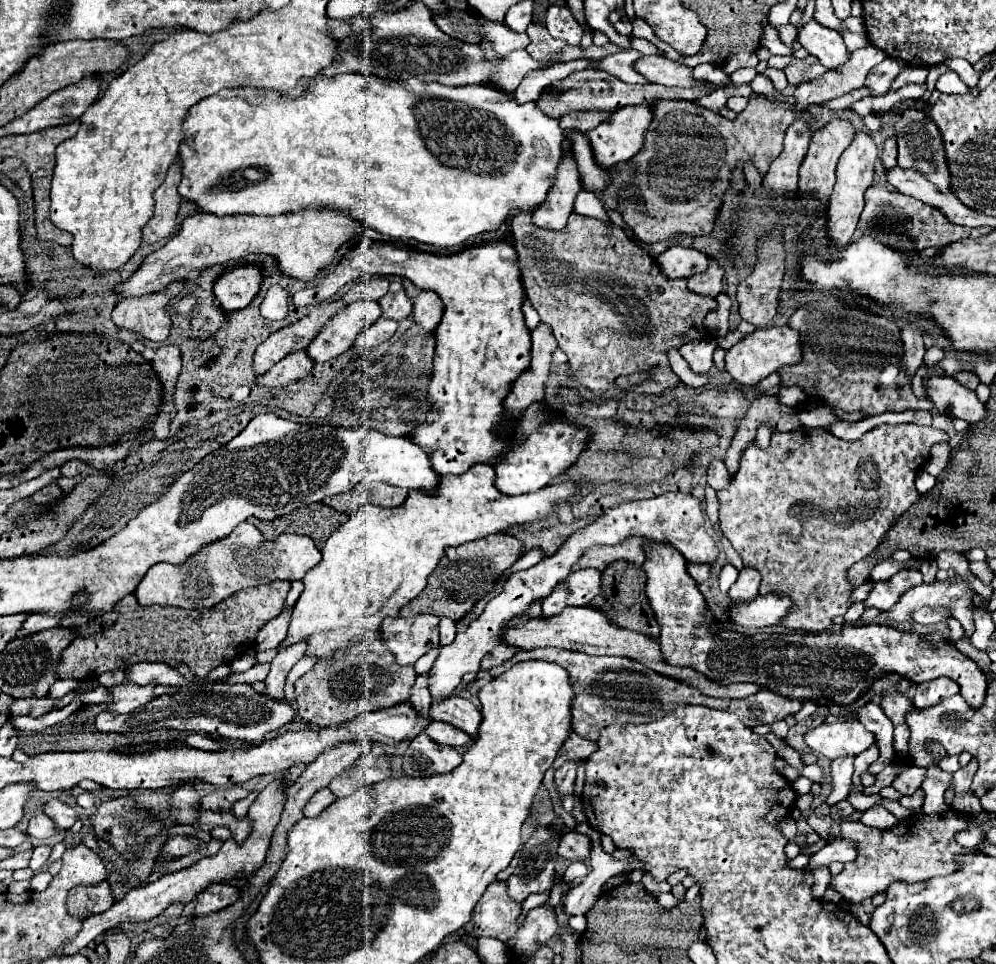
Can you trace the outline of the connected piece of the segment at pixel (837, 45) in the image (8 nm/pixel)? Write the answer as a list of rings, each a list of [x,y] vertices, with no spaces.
[[[815,19],[799,27],[797,41],[829,69],[837,69],[849,57],[841,35],[833,29],[823,29]]]

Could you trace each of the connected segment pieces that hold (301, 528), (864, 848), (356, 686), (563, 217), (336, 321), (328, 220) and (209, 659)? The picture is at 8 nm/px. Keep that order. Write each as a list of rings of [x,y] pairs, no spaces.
[[[311,503],[307,507],[299,507],[299,509],[283,515],[281,519],[261,521],[261,519],[251,517],[247,521],[253,523],[255,527],[259,527],[267,539],[275,539],[275,535],[281,535],[281,533],[303,533],[303,535],[311,537],[321,551],[321,547],[325,547],[327,537],[341,523],[347,521],[347,515],[335,511],[333,507],[329,507],[325,503]]]
[[[911,815],[899,821],[891,829],[867,827],[861,821],[843,819],[839,823],[839,837],[845,837],[855,843],[857,859],[847,863],[839,875],[831,877],[829,889],[837,891],[843,901],[861,903],[863,899],[873,897],[875,893],[887,891],[887,887],[901,879],[907,883],[927,881],[937,875],[949,875],[957,869],[953,863],[953,855],[957,853],[975,853],[977,849],[959,847],[955,841],[955,833],[965,829],[969,815],[949,817],[949,815]]]
[[[361,639],[347,651],[335,651],[331,659],[321,659],[295,683],[297,713],[319,727],[337,727],[361,713],[393,707],[409,701],[417,673],[413,665],[401,667],[385,649],[381,639]]]
[[[571,155],[559,163],[559,171],[555,175],[555,183],[539,211],[533,213],[533,223],[543,229],[563,229],[567,225],[567,217],[573,211],[573,199],[581,191],[579,171]]]
[[[355,301],[347,307],[339,309],[329,323],[325,323],[315,339],[311,341],[311,347],[307,347],[309,357],[315,363],[329,361],[343,351],[347,351],[355,337],[367,329],[371,323],[375,323],[381,317],[381,307],[377,301]]]
[[[307,209],[301,213],[285,213],[275,217],[263,215],[211,215],[211,213],[195,213],[183,219],[181,231],[159,251],[147,255],[137,273],[115,287],[121,297],[139,297],[145,293],[161,291],[167,283],[175,279],[189,279],[195,271],[207,269],[215,263],[225,263],[231,259],[241,259],[249,253],[267,253],[279,261],[279,269],[283,275],[291,275],[303,281],[317,279],[317,273],[325,269],[335,251],[359,235],[365,229],[361,221],[351,219],[347,213],[325,211],[325,209]]]
[[[289,581],[263,583],[263,585],[251,587],[247,591],[237,591],[235,595],[229,595],[227,599],[217,603],[217,607],[209,607],[203,611],[199,611],[199,609],[187,611],[187,609],[177,609],[177,607],[145,607],[143,609],[143,607],[139,607],[135,595],[127,595],[115,605],[115,613],[119,615],[119,619],[113,625],[103,627],[103,631],[99,631],[95,635],[77,637],[71,641],[71,645],[61,653],[61,665],[57,667],[57,677],[91,681],[97,675],[107,673],[107,671],[115,671],[115,669],[125,671],[139,661],[167,663],[171,667],[175,667],[177,663],[183,661],[197,677],[205,677],[211,669],[215,669],[219,665],[227,665],[235,659],[235,655],[245,653],[255,647],[257,631],[267,621],[271,621],[275,615],[281,613],[287,591],[289,591]]]

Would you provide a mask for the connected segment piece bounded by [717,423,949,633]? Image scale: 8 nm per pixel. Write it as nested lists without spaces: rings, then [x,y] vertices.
[[[879,425],[871,431],[867,431],[861,439],[857,441],[843,441],[839,437],[835,437],[831,431],[827,429],[811,429],[811,427],[801,427],[799,431],[793,431],[793,433],[773,433],[771,435],[771,443],[767,449],[759,447],[757,443],[753,443],[751,447],[747,447],[741,455],[741,463],[739,463],[739,471],[737,475],[733,475],[731,479],[731,485],[727,489],[721,489],[717,491],[717,497],[719,497],[719,519],[721,519],[721,529],[725,533],[725,537],[731,541],[733,549],[739,553],[741,561],[745,567],[755,567],[763,581],[761,581],[761,587],[759,587],[759,595],[787,595],[793,605],[791,605],[791,611],[787,611],[787,615],[781,619],[781,625],[787,627],[787,629],[799,629],[799,631],[805,631],[805,633],[817,633],[817,631],[823,631],[823,629],[829,629],[833,619],[843,615],[851,601],[849,601],[849,593],[853,591],[853,585],[849,585],[847,581],[847,569],[867,557],[885,537],[885,533],[889,531],[889,527],[917,501],[919,493],[915,489],[915,477],[919,471],[923,471],[923,467],[927,465],[929,461],[929,453],[931,453],[931,447],[937,445],[937,443],[949,443],[949,433],[943,431],[943,429],[935,429],[935,427],[921,427],[921,425]]]

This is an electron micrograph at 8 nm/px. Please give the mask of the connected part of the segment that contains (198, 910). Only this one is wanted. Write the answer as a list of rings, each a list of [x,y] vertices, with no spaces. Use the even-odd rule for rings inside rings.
[[[215,883],[209,885],[205,891],[201,891],[195,899],[195,915],[205,917],[215,911],[227,909],[229,905],[237,903],[241,899],[241,891],[227,883]]]

